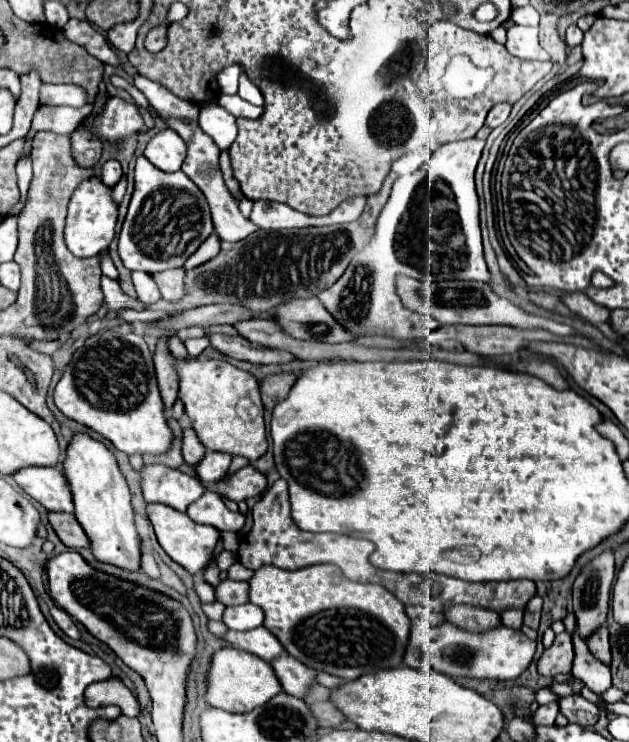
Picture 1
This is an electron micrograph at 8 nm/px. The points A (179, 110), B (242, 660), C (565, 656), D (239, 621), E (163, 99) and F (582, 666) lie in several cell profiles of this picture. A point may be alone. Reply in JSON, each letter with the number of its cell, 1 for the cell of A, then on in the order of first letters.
{"A":1,"B":2,"C":3,"D":4,"E":1,"F":5}

